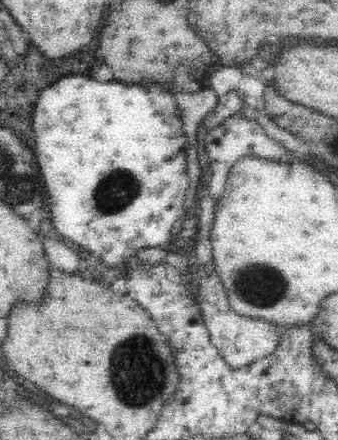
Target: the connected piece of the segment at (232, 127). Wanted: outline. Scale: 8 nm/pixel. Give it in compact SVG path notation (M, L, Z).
M237 112L231 117L227 117L223 123L211 127L202 134L201 153L206 155L207 160L207 191L209 191L209 199L213 205L213 211L216 208L220 197L224 193L224 185L226 184L230 169L242 157L253 156L261 159L291 163L296 160L296 155L286 150L281 144L275 142L263 130L263 127L256 121L243 116Z

